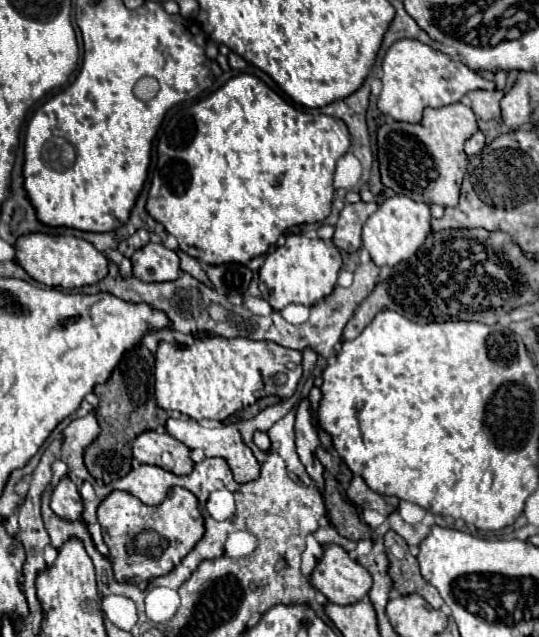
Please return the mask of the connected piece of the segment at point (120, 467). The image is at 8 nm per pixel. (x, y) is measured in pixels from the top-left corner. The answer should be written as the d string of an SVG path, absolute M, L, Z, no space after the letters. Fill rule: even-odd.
M138 345L128 351L118 367L112 371L110 379L102 385L94 387L96 397L100 399L96 407L96 417L102 427L100 437L86 449L84 461L90 475L96 481L112 483L128 475L132 469L132 443L134 439L148 431L154 431L158 425L164 425L168 413L156 405L154 399L154 355L146 349L146 345Z

